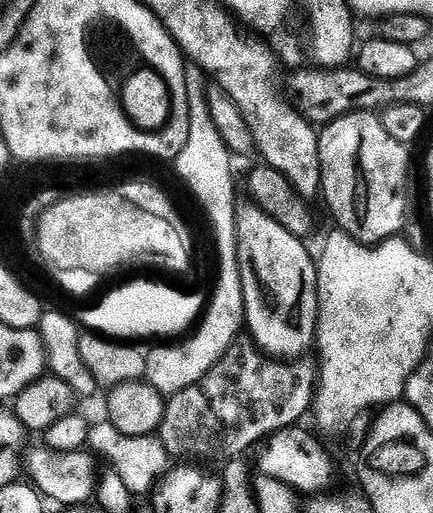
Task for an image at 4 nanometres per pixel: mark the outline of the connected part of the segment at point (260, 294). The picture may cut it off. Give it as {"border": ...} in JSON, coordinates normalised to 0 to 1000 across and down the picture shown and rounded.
{"border":[[[587,396],[547,398],[545,404],[545,503],[554,522],[554,542],[559,544],[559,575],[564,577],[564,622],[568,628],[570,647],[584,665],[591,667],[591,678],[603,688],[628,700],[684,700],[691,698],[714,674],[721,676],[730,661],[730,637],[739,632],[739,585],[734,583],[734,544],[730,542],[730,509],[711,495],[711,485],[702,480],[704,472],[691,462],[681,462],[651,435],[624,427]]]}

